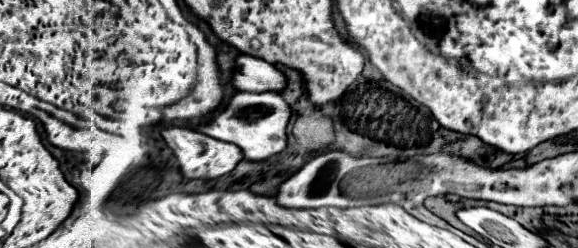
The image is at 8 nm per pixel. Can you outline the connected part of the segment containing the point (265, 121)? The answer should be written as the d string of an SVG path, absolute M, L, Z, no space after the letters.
M236 93L226 111L222 111L208 125L198 127L198 131L214 139L238 145L244 157L250 161L264 161L268 157L282 153L288 147L286 137L288 121L290 121L290 107L280 93Z

